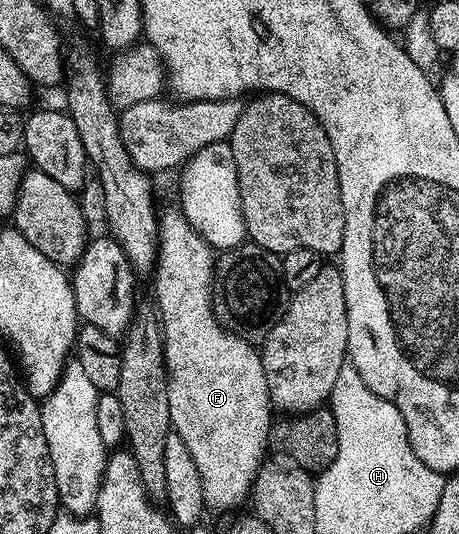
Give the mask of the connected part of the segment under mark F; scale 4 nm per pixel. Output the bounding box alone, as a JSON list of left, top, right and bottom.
[152,209,272,513]

